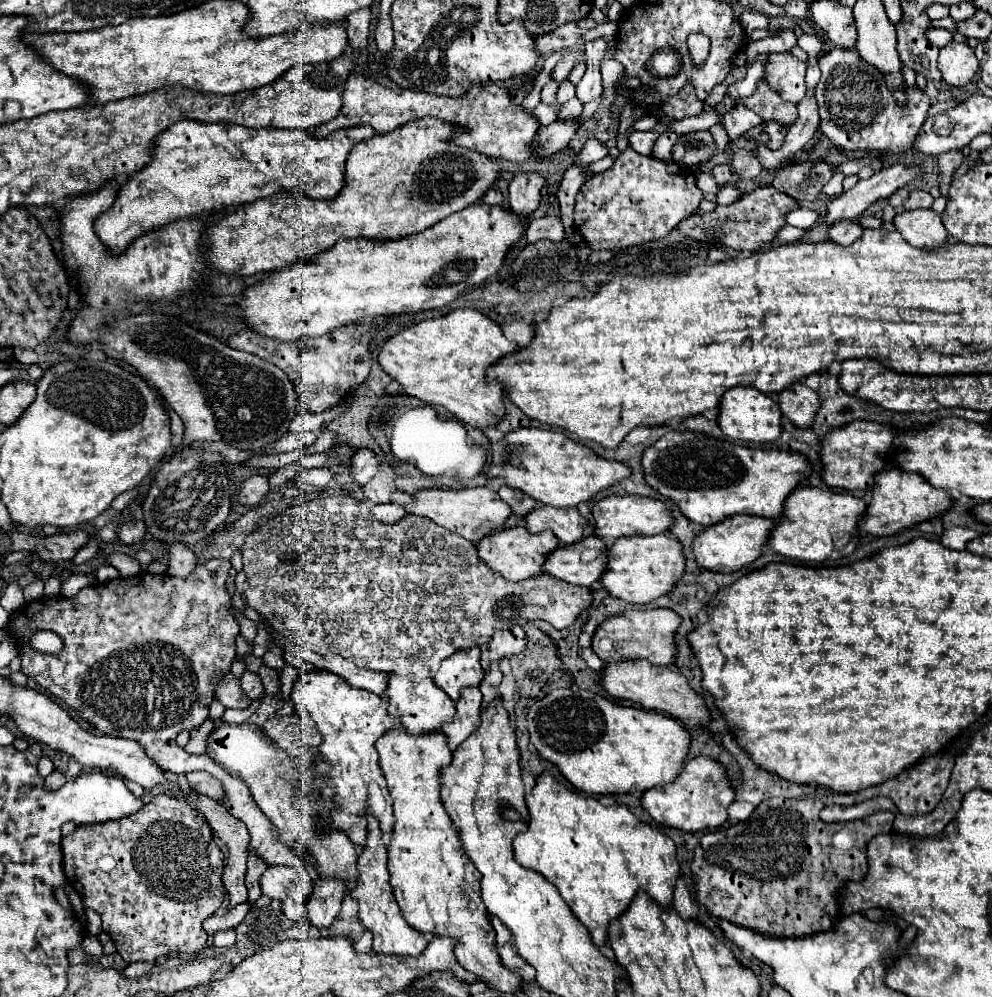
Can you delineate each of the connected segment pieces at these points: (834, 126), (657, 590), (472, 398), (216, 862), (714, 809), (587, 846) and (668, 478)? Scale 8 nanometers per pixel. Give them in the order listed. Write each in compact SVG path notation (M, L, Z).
M831 49L819 59L819 69L821 81L815 87L815 99L821 115L819 129L833 145L847 151L885 147L885 151L901 153L909 143L913 143L913 135L921 129L931 105L929 97L917 85L903 85L907 101L905 105L899 105L891 95L883 73L861 59L855 49Z
M655 535L655 537L633 537L633 539L617 539L609 547L609 569L601 577L603 587L613 595L627 603L651 603L661 595L673 591L677 581L685 571L685 553L683 545L673 535Z
M457 309L439 319L427 319L391 337L379 355L379 365L405 389L407 395L433 407L445 407L459 421L483 429L495 427L503 415L503 385L487 381L487 369L517 351L501 327L475 309Z
M163 793L155 795L151 803L129 817L97 825L77 825L73 833L63 837L63 865L67 883L81 895L85 907L99 913L103 931L115 939L117 953L127 963L155 961L173 951L181 955L199 953L207 943L203 921L221 907L225 897L221 881L223 853L215 845L205 817L183 799Z
M711 757L689 759L683 773L665 787L653 787L643 795L643 807L661 823L681 831L701 831L721 827L729 815L727 807L735 801L735 789L727 779L727 769Z
M549 771L541 773L535 787L527 795L529 821L527 831L515 837L515 859L517 863L539 871L549 883L553 883L563 897L563 901L571 907L573 915L587 927L591 933L591 941L599 947L607 947L607 927L611 919L617 919L623 911L627 911L633 901L637 889L645 889L651 899L655 899L661 907L669 907L673 901L675 879L679 877L679 863L675 857L675 843L663 835L657 827L651 827L639 821L627 805L601 805L597 799L589 795L567 789L559 783Z
M667 431L643 455L645 481L663 497L677 503L687 519L703 527L721 523L737 513L781 519L789 493L811 475L811 463L801 453L729 445L725 449L721 441L711 447L711 441L715 437L703 433Z

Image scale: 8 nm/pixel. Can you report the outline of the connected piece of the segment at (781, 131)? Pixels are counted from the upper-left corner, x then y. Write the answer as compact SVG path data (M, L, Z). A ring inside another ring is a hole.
M765 123L761 131L767 133L767 137L769 137L769 141L765 143L765 147L769 147L769 149L779 149L779 147L783 145L783 139L785 139L787 129L781 127L779 123Z

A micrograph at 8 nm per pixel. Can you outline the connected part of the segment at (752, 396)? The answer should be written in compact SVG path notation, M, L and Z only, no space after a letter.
M733 387L733 391L725 391L725 399L721 399L719 409L719 427L727 437L755 443L769 443L781 435L781 409L779 403L769 395L761 395L761 391L753 391L753 387Z

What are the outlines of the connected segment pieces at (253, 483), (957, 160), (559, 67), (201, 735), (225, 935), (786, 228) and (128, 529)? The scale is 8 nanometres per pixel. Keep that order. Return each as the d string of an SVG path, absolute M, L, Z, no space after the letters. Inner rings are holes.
M253 475L253 477L249 477L249 479L245 479L241 483L239 503L243 503L243 505L259 505L261 499L267 495L267 491L269 491L267 477Z
M957 149L957 151L949 151L949 153L943 153L943 155L937 156L937 164L939 168L939 191L941 197L948 197L949 185L951 185L951 179L955 175L955 171L963 165L963 153Z
M581 49L567 51L567 53L563 55L562 59L557 63L555 69L553 69L551 79L555 79L555 81L558 81L559 83L567 79L572 68L575 66L575 63L581 61L581 55L583 55Z
M207 719L197 731L193 731L191 733L191 741L187 743L187 751L193 751L193 753L199 753L199 755L203 755L205 753L205 749L207 749L207 737L209 737L209 733L211 733L211 729L213 729L213 721L211 719Z
M233 927L225 929L225 931L217 931L213 937L213 943L217 947L229 947L233 941L235 941L235 929Z
M783 225L777 233L775 233L775 239L773 243L781 245L781 243L795 243L799 241L807 231L805 229L797 229L797 227L791 227L791 225Z
M129 521L129 523L123 523L119 527L119 539L125 543L125 545L135 545L135 543L141 543L143 537L147 533L147 527L143 521Z

